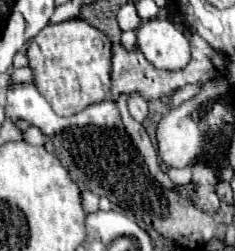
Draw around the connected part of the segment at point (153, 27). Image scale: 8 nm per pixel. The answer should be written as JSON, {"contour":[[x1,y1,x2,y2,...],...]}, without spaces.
{"contour":[[152,18,138,28,138,48,150,64,162,70,182,70,190,62,186,34,168,18]]}

